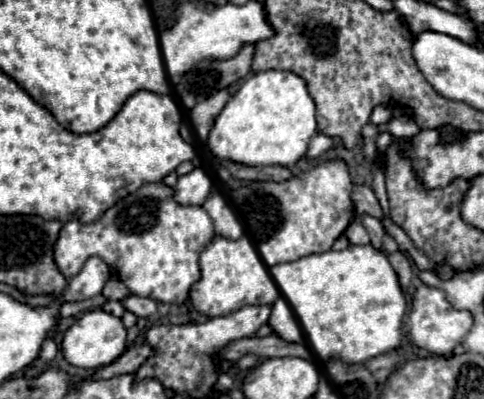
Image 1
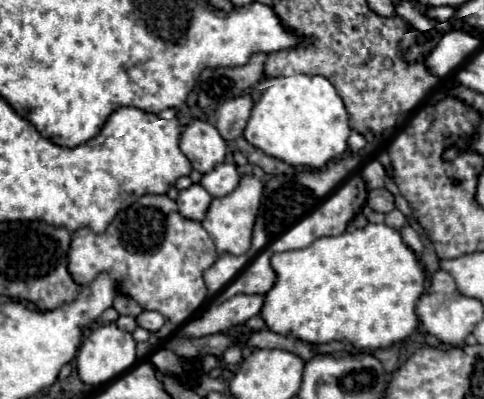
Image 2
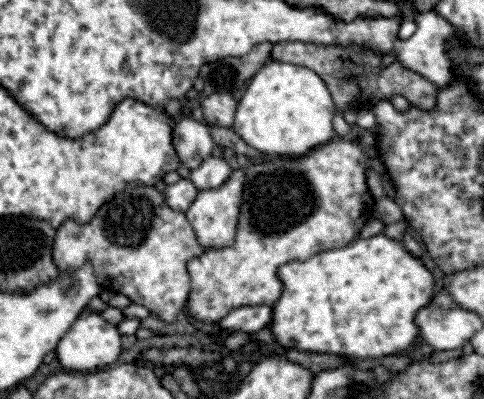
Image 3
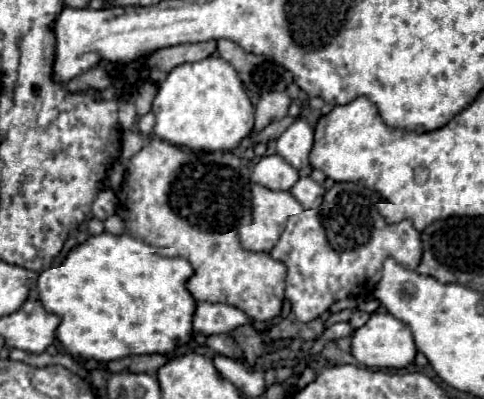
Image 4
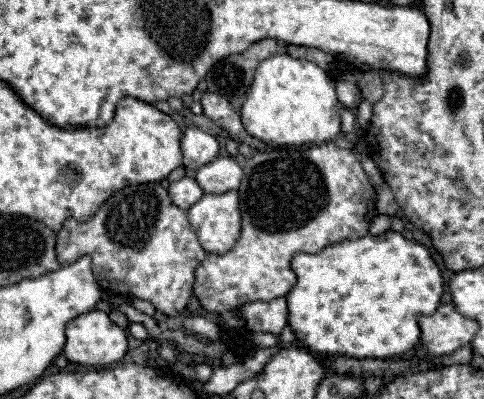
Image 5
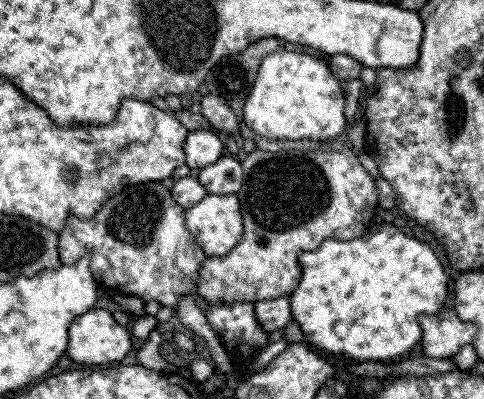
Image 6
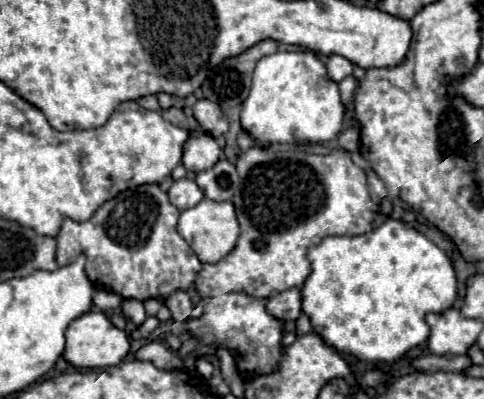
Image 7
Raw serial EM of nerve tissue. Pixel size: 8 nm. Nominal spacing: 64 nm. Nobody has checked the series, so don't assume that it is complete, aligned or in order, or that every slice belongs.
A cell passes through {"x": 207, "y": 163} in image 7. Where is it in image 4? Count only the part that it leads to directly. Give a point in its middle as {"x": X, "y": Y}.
{"x": 293, "y": 146}

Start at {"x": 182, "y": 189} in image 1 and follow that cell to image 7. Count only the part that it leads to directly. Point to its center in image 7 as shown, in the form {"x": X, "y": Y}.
{"x": 185, "y": 194}

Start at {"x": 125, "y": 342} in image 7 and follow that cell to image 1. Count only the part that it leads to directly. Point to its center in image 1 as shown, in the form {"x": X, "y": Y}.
{"x": 97, "y": 340}

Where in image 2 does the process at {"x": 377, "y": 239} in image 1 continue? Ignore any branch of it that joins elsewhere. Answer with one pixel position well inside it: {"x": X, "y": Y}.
{"x": 382, "y": 200}

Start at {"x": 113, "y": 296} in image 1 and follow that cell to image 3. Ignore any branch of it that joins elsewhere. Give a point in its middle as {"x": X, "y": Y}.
{"x": 116, "y": 300}

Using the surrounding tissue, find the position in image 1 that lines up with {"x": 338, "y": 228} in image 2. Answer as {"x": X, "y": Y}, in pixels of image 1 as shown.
{"x": 328, "y": 247}

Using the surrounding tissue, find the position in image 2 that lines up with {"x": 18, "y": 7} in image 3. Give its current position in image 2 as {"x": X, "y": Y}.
{"x": 16, "y": 16}

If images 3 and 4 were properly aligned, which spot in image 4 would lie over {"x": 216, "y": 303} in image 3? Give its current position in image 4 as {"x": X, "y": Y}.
{"x": 259, "y": 304}

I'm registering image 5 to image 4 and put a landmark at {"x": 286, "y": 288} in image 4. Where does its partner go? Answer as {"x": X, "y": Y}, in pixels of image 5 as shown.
{"x": 189, "y": 287}

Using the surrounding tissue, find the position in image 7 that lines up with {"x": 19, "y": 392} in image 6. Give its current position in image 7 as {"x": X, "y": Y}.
{"x": 14, "y": 396}

